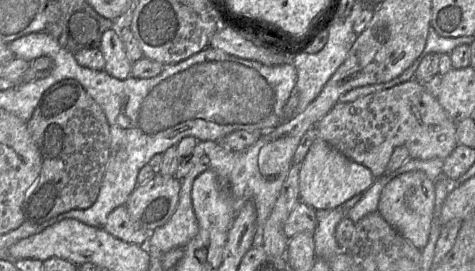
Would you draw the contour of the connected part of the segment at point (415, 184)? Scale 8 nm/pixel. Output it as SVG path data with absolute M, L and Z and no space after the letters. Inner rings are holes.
M422 171L405 172L392 179L382 190L378 212L406 240L422 250L429 239L434 217L435 185Z

